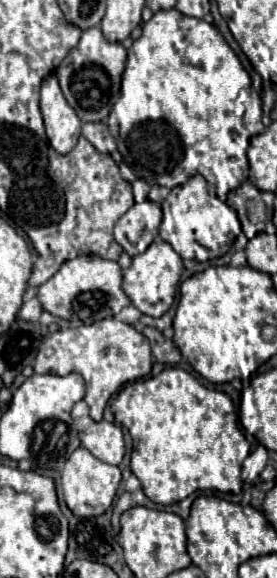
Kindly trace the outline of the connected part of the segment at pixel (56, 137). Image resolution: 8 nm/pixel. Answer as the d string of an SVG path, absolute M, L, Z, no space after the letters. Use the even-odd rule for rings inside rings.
M54 74L46 76L40 88L40 112L46 126L46 136L50 140L50 146L58 154L68 154L78 138L82 122L76 116L76 112L70 108L66 98L60 92L58 80Z

